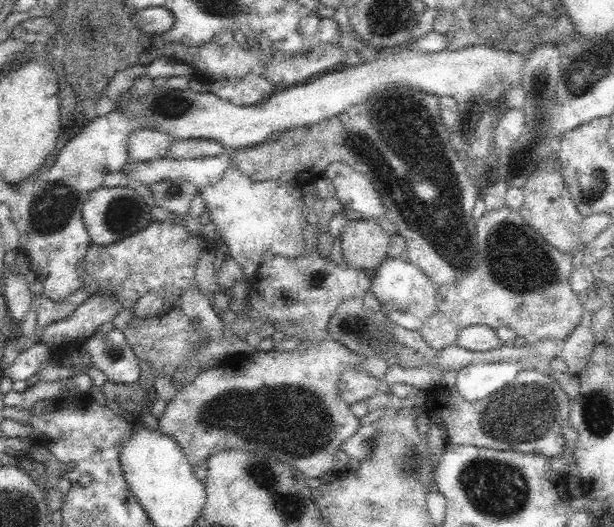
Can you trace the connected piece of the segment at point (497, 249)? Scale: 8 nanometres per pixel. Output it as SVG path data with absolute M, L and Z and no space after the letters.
M503 207L503 209L499 209L498 211L485 211L483 217L476 221L476 235L478 237L478 255L480 257L477 267L473 271L463 274L461 279L452 281L453 283L449 283L449 285L441 285L441 287L438 287L436 298L437 309L445 317L448 317L460 330L470 325L484 325L494 330L498 327L510 327L517 336L523 337L530 346L543 341L543 339L554 339L561 343L562 340L569 337L573 329L579 325L584 311L583 297L578 296L578 294L573 291L569 282L571 273L575 269L571 262L572 255L569 254L569 252L561 251L549 245L549 243L543 239L543 236L539 235L539 233L533 230L527 223L524 223L519 211L510 209L509 207Z

